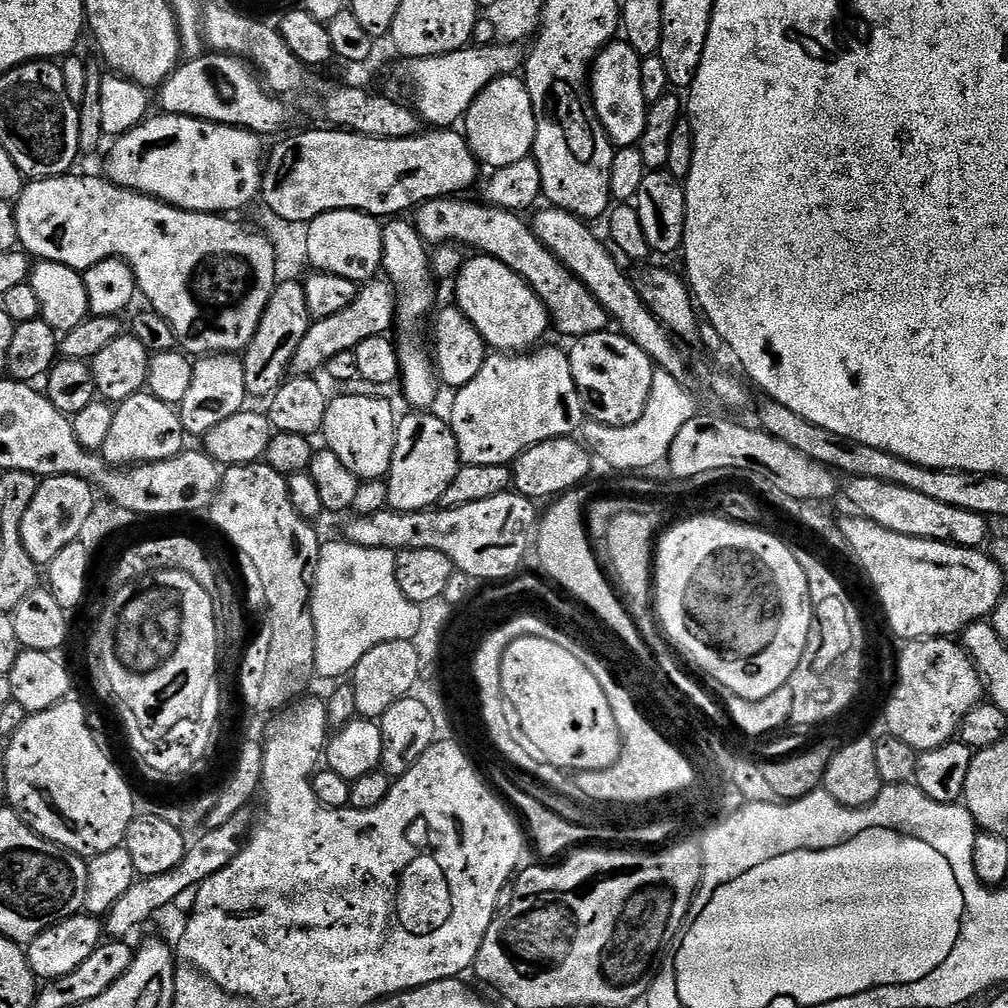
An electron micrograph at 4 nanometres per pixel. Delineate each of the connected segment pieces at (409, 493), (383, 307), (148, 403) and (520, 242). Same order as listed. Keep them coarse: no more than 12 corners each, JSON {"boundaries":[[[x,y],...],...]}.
{"boundaries":[[[412,410],[396,425],[387,507],[439,505],[462,466],[447,419]],[[391,280],[367,281],[342,314],[309,323],[291,371],[315,377],[330,358],[397,319]],[[145,390],[115,405],[102,458],[153,464],[185,451],[179,411]],[[427,200],[426,245],[469,244],[521,276],[567,338],[609,331],[608,311],[523,215]]]}

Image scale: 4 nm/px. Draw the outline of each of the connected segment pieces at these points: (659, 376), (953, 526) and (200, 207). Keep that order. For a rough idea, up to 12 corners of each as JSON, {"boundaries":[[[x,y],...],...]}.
{"boundaries":[[[656,368],[642,418],[585,423],[587,447],[617,473],[668,458],[698,415],[685,385]],[[852,478],[848,500],[894,534],[980,548],[989,521],[906,486]],[[171,114],[119,137],[107,179],[187,212],[261,195],[266,144]]]}

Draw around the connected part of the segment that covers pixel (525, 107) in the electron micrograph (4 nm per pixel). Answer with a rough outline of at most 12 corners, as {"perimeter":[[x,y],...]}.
{"perimeter":[[519,75],[500,76],[462,121],[489,169],[532,155],[536,119]]}

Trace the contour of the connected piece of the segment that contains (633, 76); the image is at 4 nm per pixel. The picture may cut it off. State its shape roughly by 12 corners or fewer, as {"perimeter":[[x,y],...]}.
{"perimeter":[[617,38],[596,55],[590,99],[616,148],[639,145],[641,59]]}

